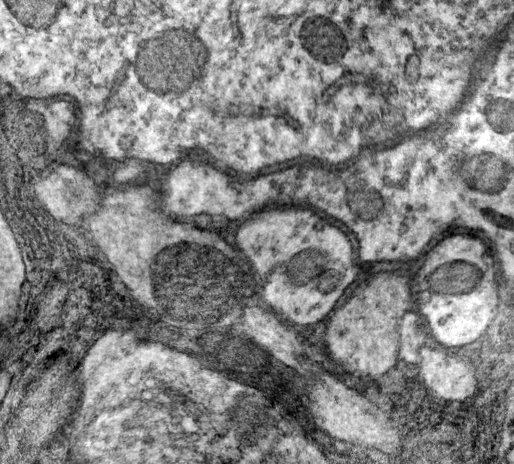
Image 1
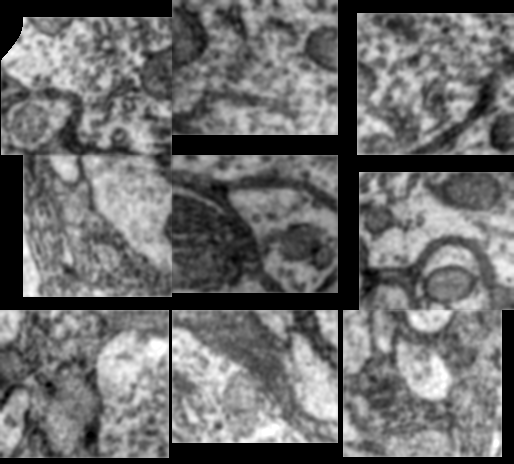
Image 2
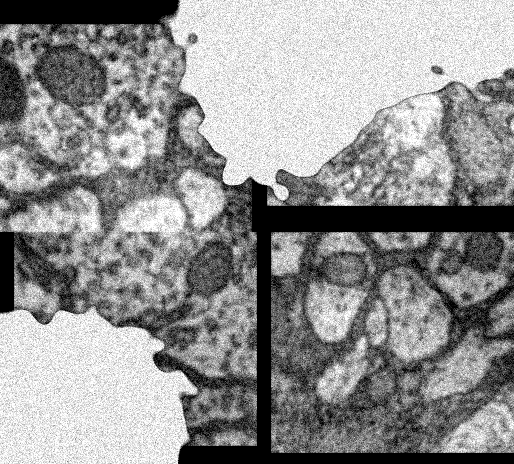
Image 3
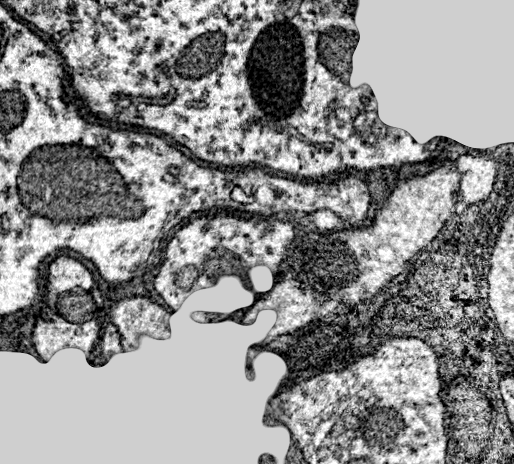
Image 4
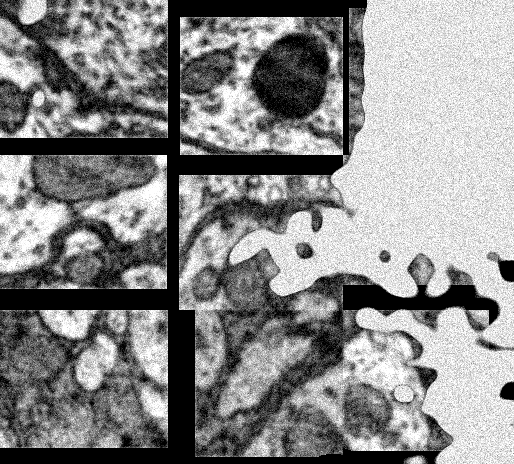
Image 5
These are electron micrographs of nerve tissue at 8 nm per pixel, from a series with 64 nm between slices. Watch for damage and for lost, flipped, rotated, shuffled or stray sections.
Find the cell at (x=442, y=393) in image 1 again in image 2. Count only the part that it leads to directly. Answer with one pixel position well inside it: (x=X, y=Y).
(x=422, y=372)

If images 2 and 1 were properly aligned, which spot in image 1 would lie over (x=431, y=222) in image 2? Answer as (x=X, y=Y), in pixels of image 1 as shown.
(x=435, y=210)

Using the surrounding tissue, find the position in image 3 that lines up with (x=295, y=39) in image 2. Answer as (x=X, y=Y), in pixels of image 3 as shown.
(x=242, y=254)

